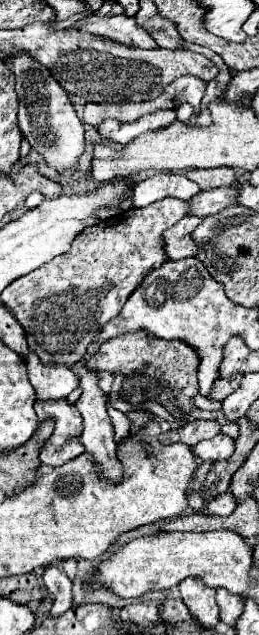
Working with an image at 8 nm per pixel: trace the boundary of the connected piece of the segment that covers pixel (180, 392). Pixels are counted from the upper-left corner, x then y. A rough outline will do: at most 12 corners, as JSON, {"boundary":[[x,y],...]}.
{"boundary":[[131,332],[87,358],[93,370],[141,370],[169,384],[175,410],[195,410],[199,354]]}

